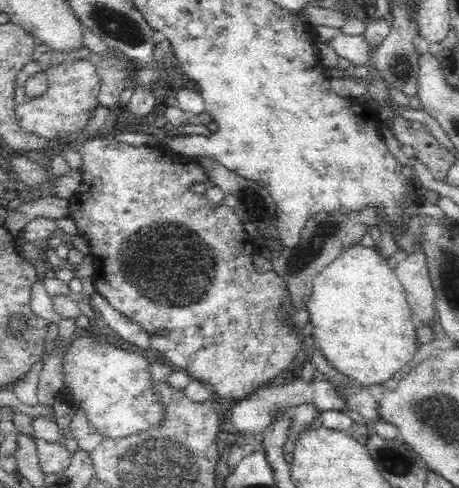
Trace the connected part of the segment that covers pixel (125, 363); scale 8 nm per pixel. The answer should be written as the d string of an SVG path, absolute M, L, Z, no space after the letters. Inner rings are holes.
M74 338L64 358L64 382L76 406L82 406L86 419L103 436L118 439L154 428L162 418L162 402L154 392L144 356L114 348L110 344L94 344L96 338Z

